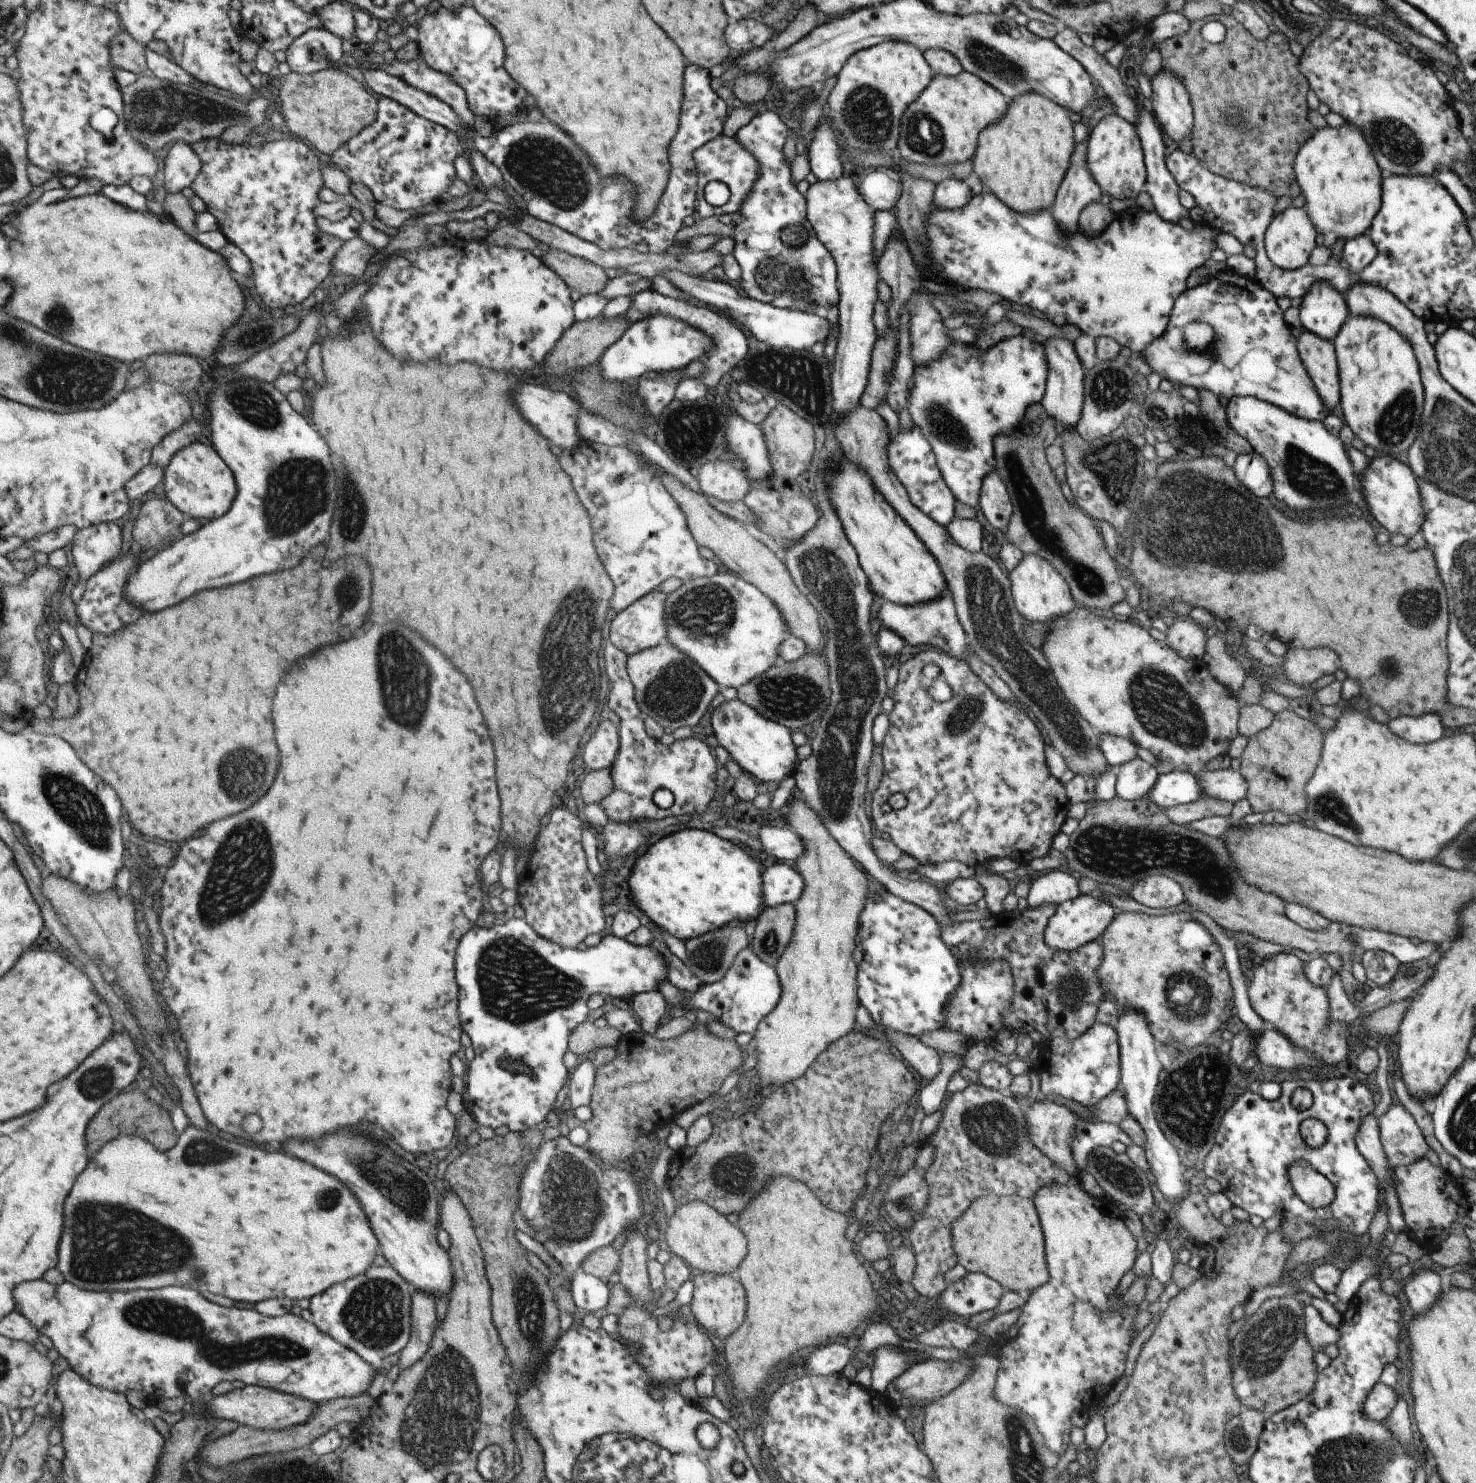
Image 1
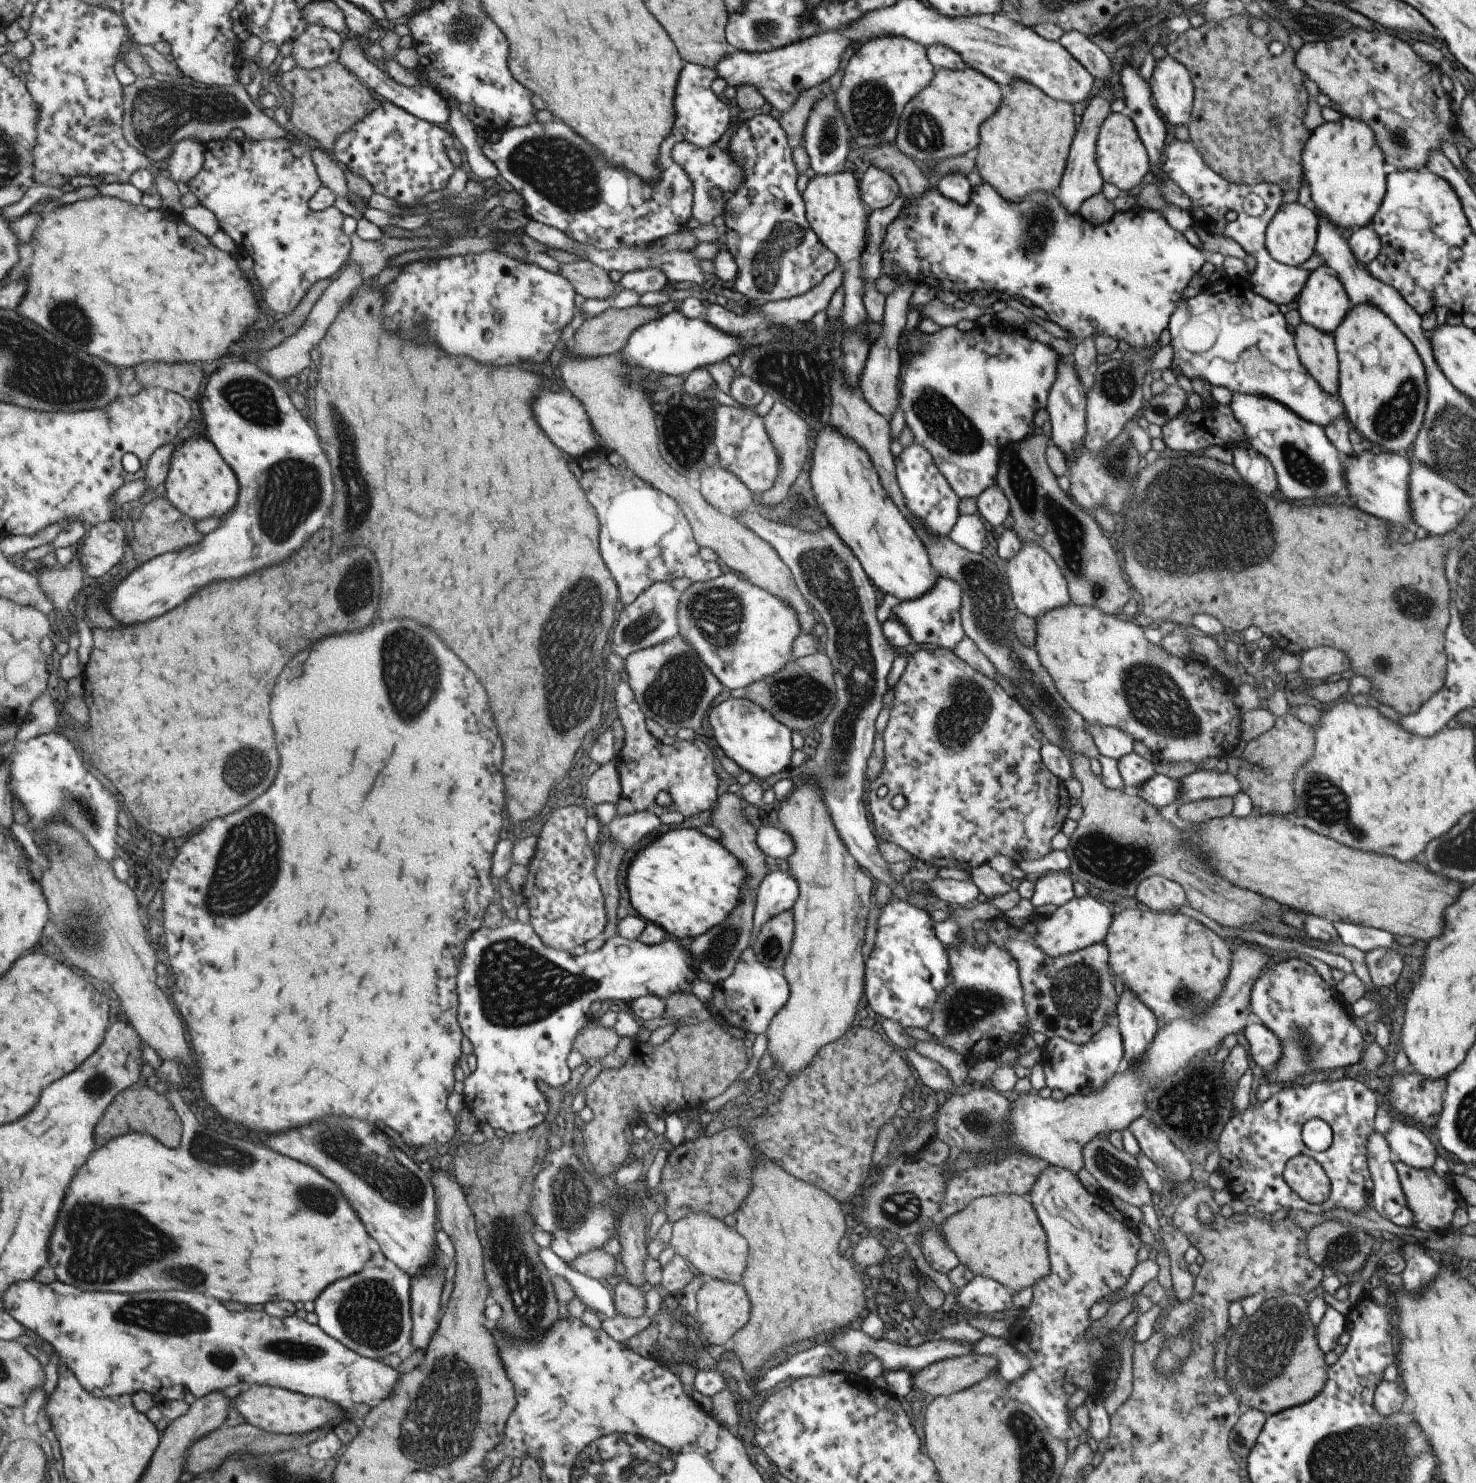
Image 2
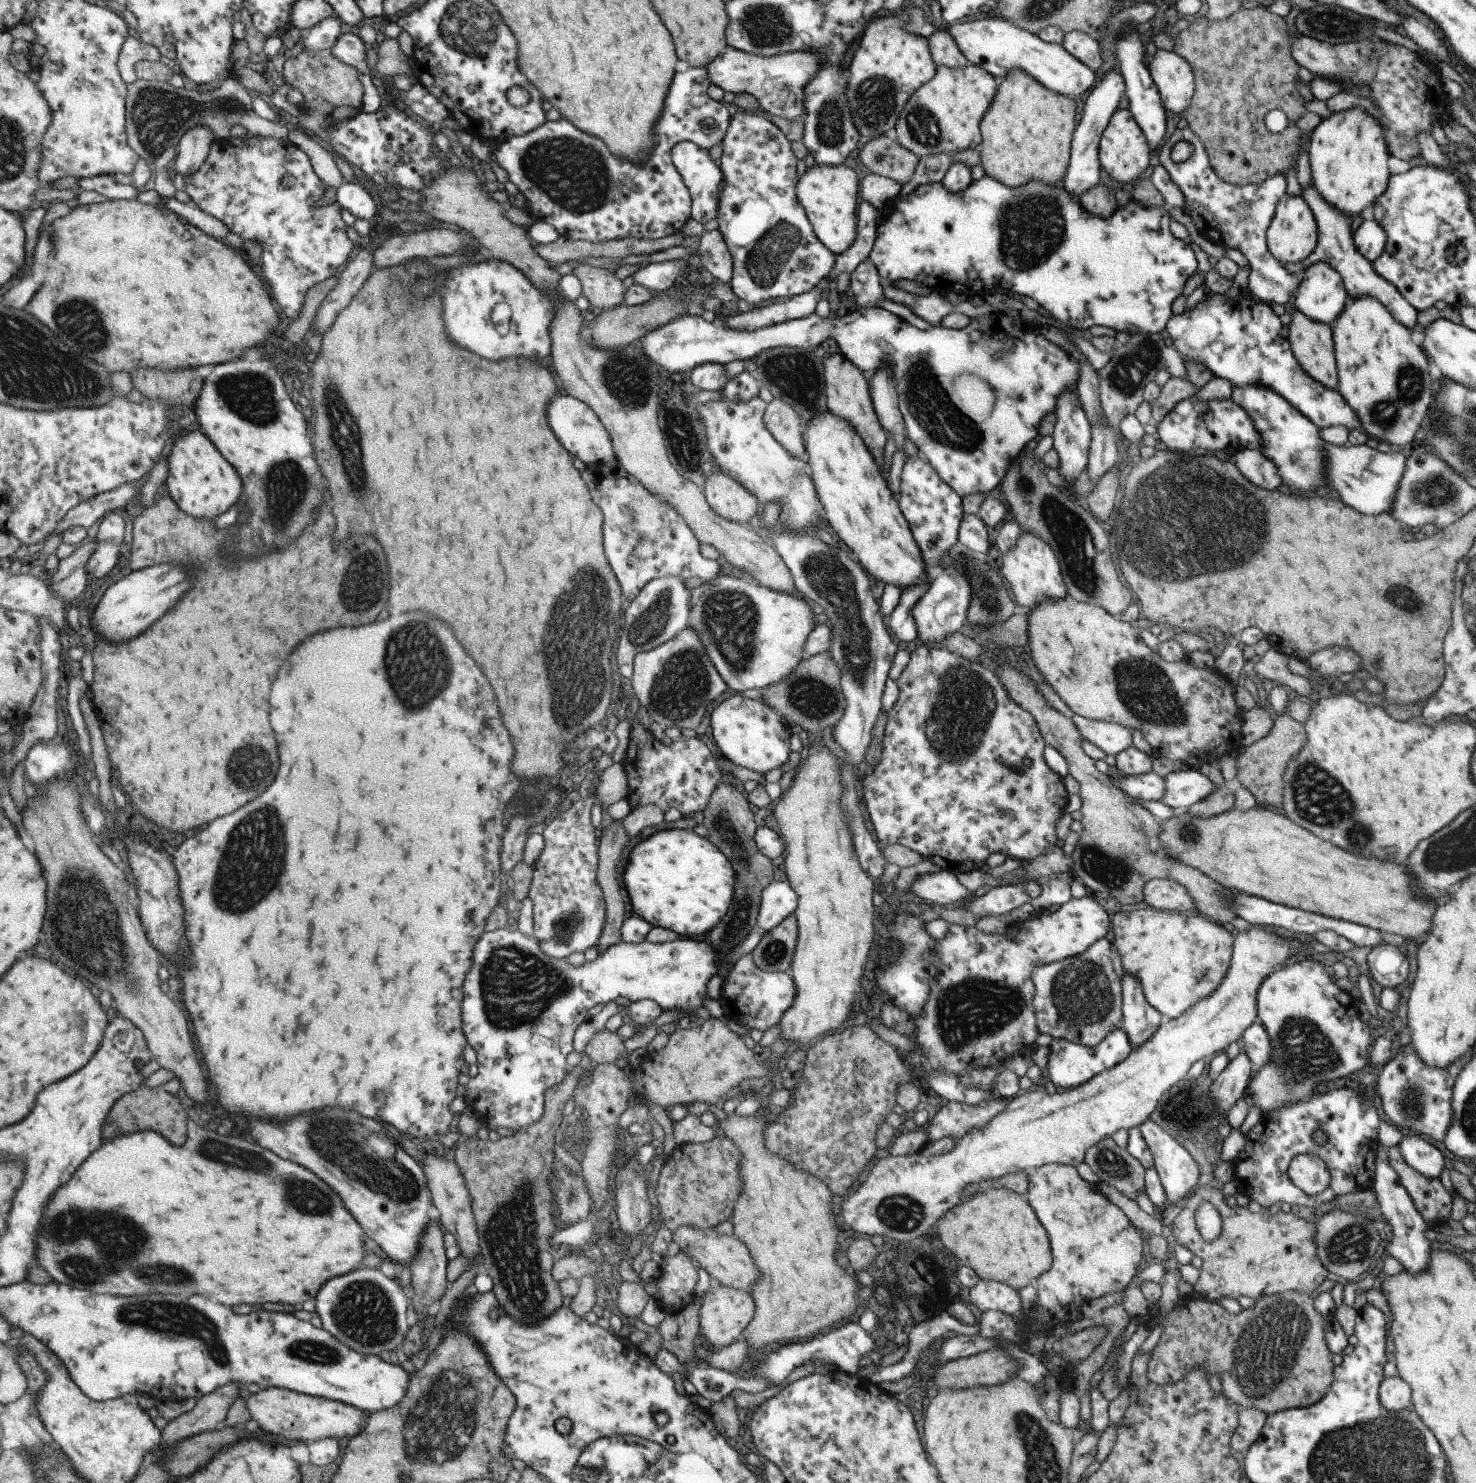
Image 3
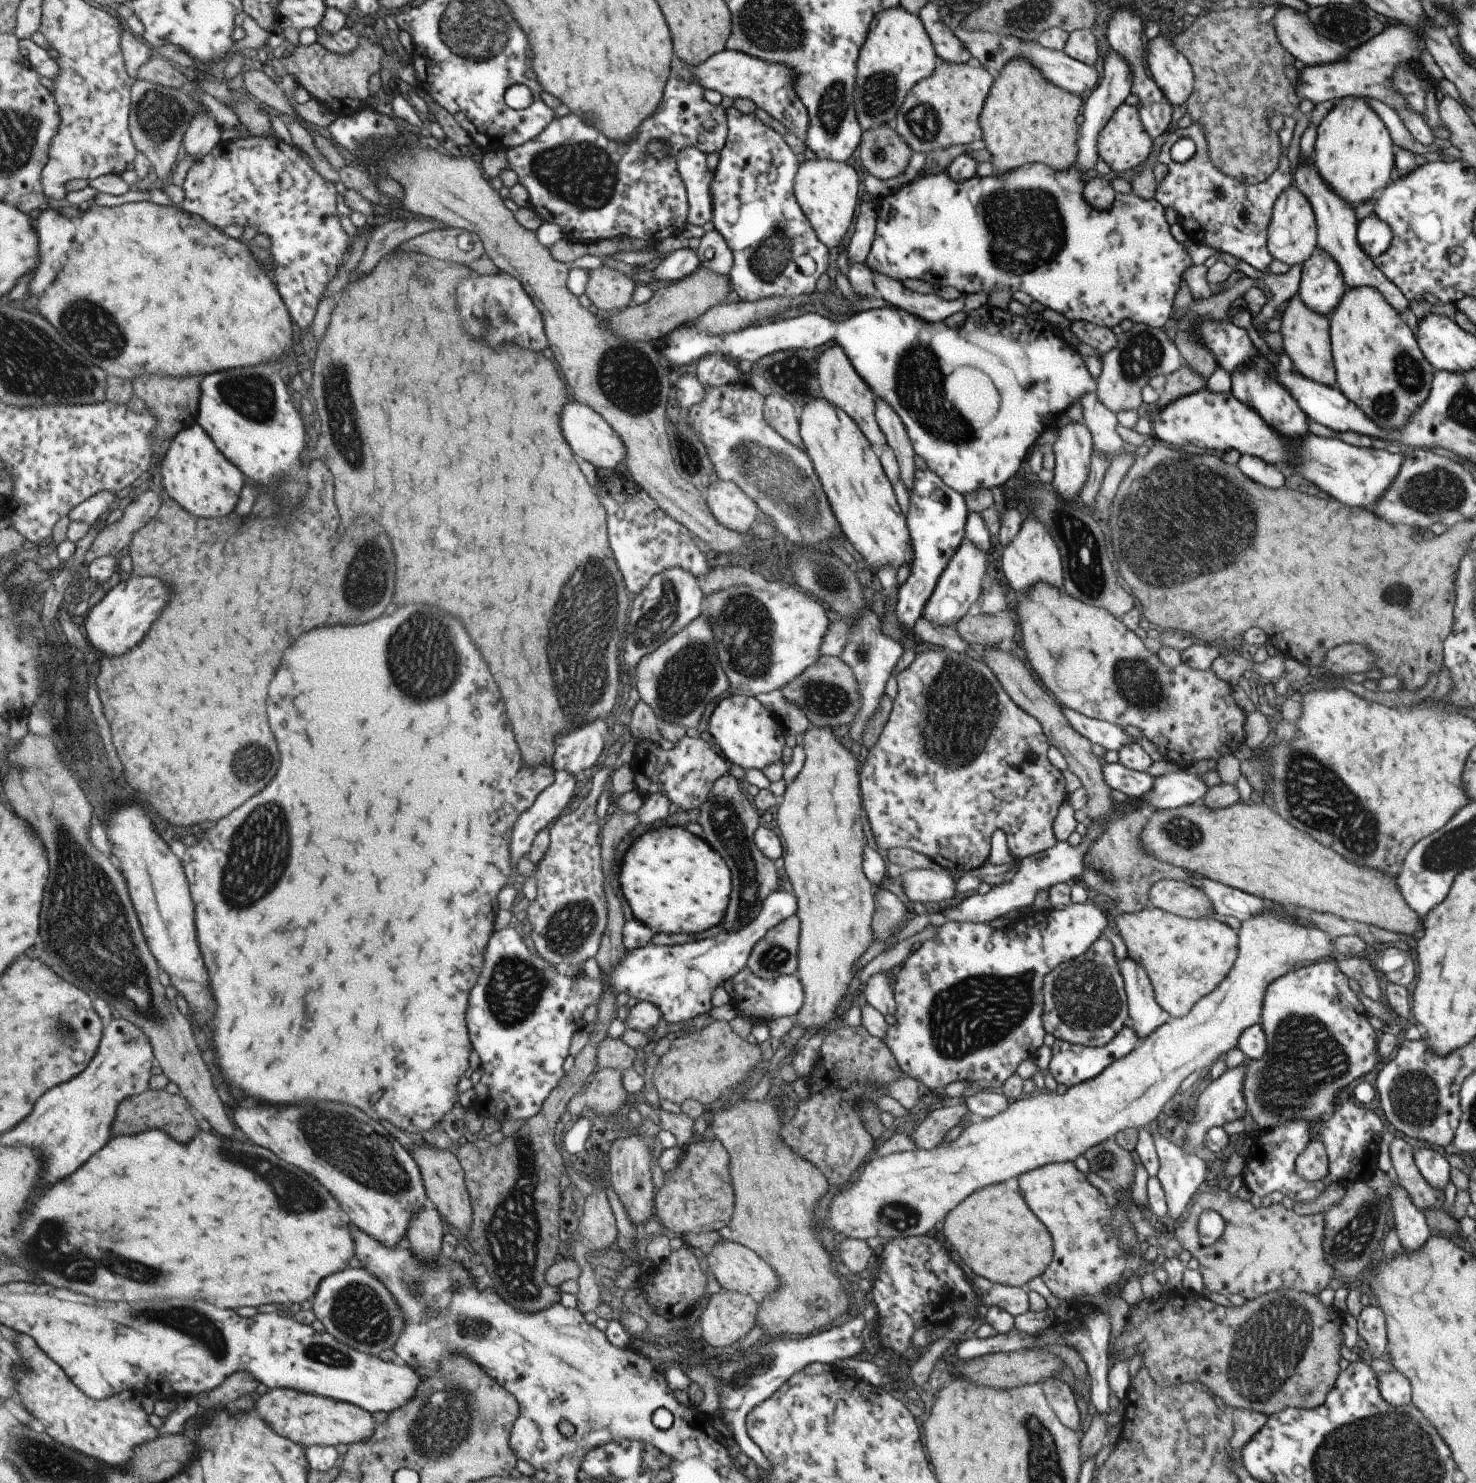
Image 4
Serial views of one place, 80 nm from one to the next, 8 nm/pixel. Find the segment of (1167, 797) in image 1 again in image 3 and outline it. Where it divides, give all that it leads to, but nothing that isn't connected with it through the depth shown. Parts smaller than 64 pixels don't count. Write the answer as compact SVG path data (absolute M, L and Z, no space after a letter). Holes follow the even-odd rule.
M1114 767L1109 768L1110 782L1129 798L1151 802L1160 801L1163 796L1164 782L1161 777L1149 771L1145 774L1124 775Z

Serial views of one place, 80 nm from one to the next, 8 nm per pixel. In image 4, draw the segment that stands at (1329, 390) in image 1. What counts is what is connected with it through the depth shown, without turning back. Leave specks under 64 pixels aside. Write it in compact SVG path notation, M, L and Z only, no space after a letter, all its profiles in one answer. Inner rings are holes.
M1295 293L1287 301L1280 320L1281 325L1278 331L1282 338L1282 350L1286 352L1294 368L1309 380L1335 388L1336 378L1326 316L1307 308L1300 300L1300 296Z

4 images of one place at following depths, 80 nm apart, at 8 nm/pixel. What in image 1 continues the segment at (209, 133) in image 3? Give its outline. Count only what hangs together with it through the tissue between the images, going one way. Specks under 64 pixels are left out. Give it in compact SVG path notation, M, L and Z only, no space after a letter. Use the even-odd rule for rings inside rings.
M178 141L164 153L164 184L167 193L191 187L202 171L199 153L187 141Z

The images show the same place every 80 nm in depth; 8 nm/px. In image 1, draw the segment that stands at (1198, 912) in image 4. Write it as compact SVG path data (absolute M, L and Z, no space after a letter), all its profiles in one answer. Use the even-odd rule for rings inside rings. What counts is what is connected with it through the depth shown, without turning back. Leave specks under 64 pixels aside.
M1149 875L1137 881L1129 895L1135 902L1149 908L1171 908L1184 901L1182 888L1178 882L1165 875Z

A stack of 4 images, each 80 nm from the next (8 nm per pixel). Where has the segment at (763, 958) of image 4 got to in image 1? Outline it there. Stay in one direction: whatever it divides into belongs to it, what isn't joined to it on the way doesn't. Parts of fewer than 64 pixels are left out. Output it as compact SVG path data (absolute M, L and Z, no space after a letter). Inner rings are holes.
M792 903L763 909L755 918L751 950L765 964L774 967L792 935L795 911Z

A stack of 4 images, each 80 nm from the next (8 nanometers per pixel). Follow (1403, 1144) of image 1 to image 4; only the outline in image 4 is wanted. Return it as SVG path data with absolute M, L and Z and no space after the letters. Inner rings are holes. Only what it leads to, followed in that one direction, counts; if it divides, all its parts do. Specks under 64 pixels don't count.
M1427 1146L1417 1150L1412 1148L1412 1157L1425 1182L1432 1189L1443 1192L1445 1184L1450 1181L1450 1167L1444 1159L1444 1152Z

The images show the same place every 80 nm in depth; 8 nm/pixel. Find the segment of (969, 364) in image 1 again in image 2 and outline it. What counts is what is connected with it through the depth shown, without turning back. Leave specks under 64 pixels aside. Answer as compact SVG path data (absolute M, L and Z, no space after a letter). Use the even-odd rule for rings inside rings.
M991 322L989 325L976 324L968 332L957 330L953 325L943 327L933 333L923 333L918 328L914 328L909 333L900 333L898 336L898 353L901 351L910 351L904 358L898 377L901 386L899 388L898 405L903 411L904 426L907 427L914 438L915 443L919 443L931 455L937 470L943 475L948 482L951 490L960 499L972 498L976 499L983 490L991 484L995 484L996 470L999 462L999 455L1005 445L1023 441L1025 438L1033 435L1033 414L1037 408L1046 408L1047 393L1050 391L1051 385L1056 377L1056 368L1060 362L1060 357L1056 351L1050 346L1043 344L1035 339L1027 338L1023 334L1019 334L1017 328L1009 328L1003 324L995 324Z

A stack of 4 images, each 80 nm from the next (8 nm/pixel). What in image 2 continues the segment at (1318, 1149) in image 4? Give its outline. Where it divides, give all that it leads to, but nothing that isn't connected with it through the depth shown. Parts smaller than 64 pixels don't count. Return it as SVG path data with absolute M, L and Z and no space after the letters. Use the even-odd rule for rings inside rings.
M1311 1158L1289 1159L1284 1164L1282 1177L1287 1186L1305 1202L1323 1202L1330 1193L1330 1180L1322 1166Z

